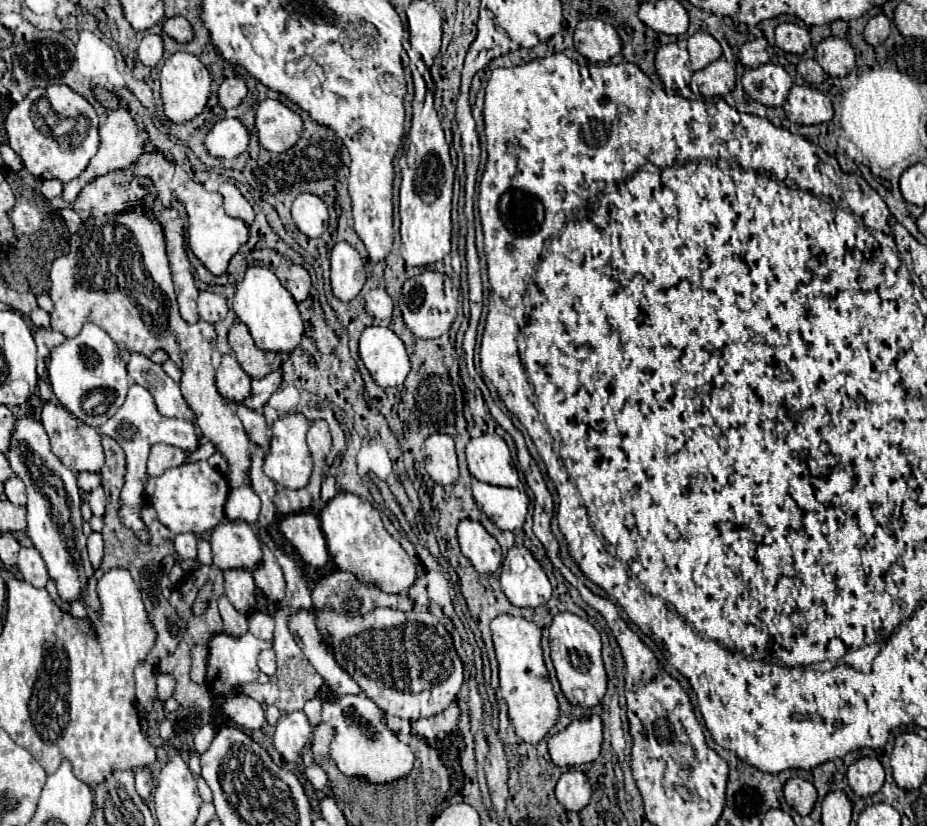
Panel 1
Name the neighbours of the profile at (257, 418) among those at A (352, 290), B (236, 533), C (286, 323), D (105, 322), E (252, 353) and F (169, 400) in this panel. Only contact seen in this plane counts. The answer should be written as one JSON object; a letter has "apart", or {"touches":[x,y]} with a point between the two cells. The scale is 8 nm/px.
{"A":"apart","B":"apart","C":"apart","D":{"touches":[242,425]},"E":"apart","F":"apart"}

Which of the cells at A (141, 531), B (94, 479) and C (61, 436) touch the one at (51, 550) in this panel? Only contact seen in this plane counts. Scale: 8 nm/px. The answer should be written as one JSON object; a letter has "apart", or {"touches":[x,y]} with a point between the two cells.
{"A":"apart","B":{"touches":[77,484]},"C":{"touches":[51,449]}}

